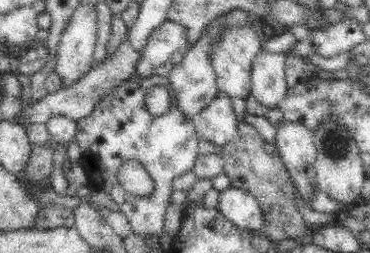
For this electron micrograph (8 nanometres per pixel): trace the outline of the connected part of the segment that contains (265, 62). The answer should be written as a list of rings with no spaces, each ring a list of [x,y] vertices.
[[[262,50],[253,62],[251,94],[267,108],[276,107],[288,91],[285,71],[287,60],[287,52],[275,54]]]

